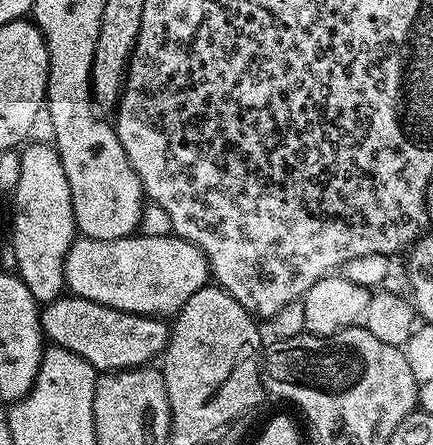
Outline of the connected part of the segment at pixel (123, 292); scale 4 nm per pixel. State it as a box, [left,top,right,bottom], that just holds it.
[63,232,209,318]

